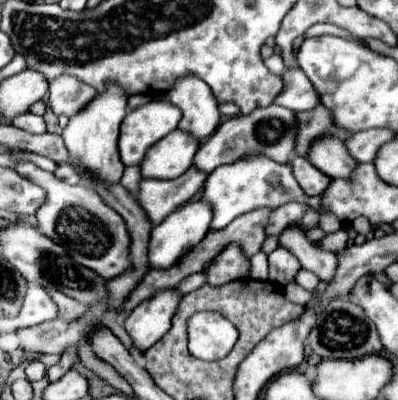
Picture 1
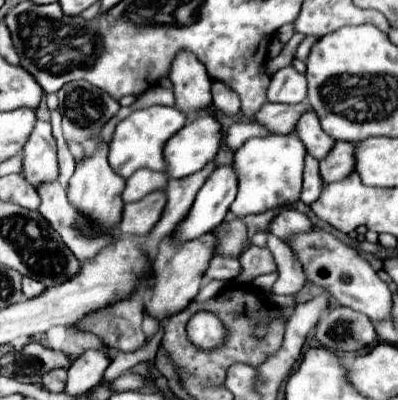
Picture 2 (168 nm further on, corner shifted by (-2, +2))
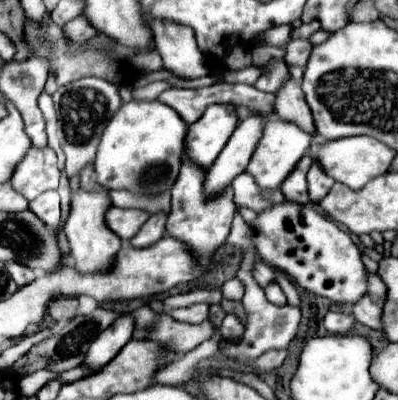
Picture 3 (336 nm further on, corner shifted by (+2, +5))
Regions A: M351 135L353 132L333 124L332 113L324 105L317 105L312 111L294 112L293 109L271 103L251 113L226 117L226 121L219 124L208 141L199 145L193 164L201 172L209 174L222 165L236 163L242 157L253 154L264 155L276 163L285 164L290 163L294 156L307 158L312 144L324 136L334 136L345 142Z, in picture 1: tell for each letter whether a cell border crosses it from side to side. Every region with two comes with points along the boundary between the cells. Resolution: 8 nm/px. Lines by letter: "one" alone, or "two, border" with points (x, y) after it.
A: two, border (296, 112), (298, 129), (295, 136), (294, 155)

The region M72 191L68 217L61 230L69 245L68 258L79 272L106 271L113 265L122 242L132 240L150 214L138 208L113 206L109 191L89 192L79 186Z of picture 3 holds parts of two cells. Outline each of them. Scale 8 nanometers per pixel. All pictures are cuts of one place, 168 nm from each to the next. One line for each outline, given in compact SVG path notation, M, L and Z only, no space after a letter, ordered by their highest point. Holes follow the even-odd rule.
M79 186L72 188L72 191L68 217L62 224L61 230L69 245L68 258L71 258L79 272L106 271L113 265L114 257L123 242L106 225L106 211L112 206L110 193L109 191L89 192Z
M112 205L106 211L106 225L122 241L132 240L148 218L149 212L138 208L119 208Z

